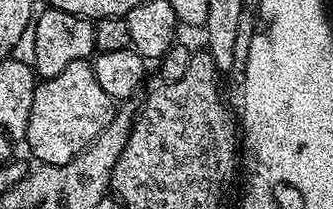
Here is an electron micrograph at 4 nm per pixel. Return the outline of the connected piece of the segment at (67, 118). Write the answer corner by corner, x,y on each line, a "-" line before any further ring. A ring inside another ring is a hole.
90,60
72,62
65,70
60,70
60,74
42,80
38,89
34,91
32,114
28,114
25,147
30,147
30,152
38,159
39,165
67,164
69,160
86,151
87,144
94,143
94,139
112,122
115,111
116,101
108,94
104,94
100,82
96,82
93,63

